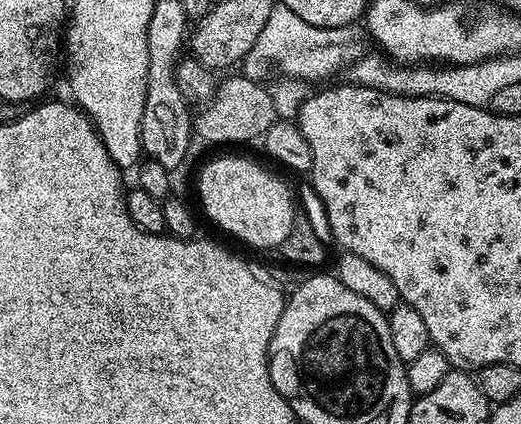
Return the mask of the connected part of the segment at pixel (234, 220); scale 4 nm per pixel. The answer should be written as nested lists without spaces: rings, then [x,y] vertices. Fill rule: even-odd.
[[[215,158],[203,166],[199,174],[199,198],[203,201],[203,210],[224,230],[235,238],[240,238],[247,246],[256,246],[259,250],[277,248],[289,236],[293,216],[297,209],[291,203],[291,194],[279,178],[274,178],[263,166],[258,166],[251,158]]]

